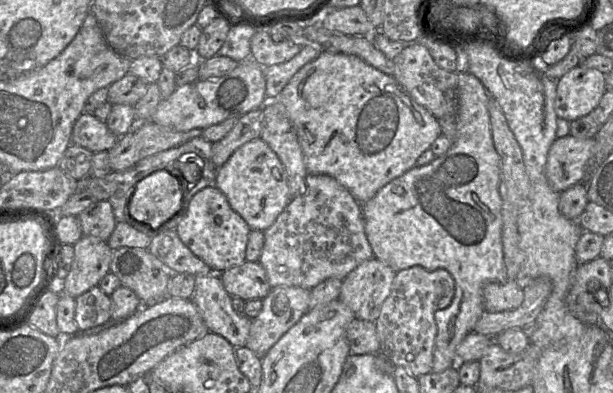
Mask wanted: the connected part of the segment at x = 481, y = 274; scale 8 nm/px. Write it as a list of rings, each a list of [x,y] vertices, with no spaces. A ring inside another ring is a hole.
[[[461,72],[457,75],[457,139],[445,154],[429,164],[413,167],[361,204],[365,234],[376,259],[395,272],[413,266],[421,266],[428,271],[442,268],[454,279],[455,293],[450,305],[434,313],[437,334],[431,372],[435,373],[457,366],[457,346],[467,334],[473,332],[475,324],[485,312],[482,296],[484,285],[507,280],[502,243],[501,159],[492,138],[488,110],[490,95],[473,74]]]

